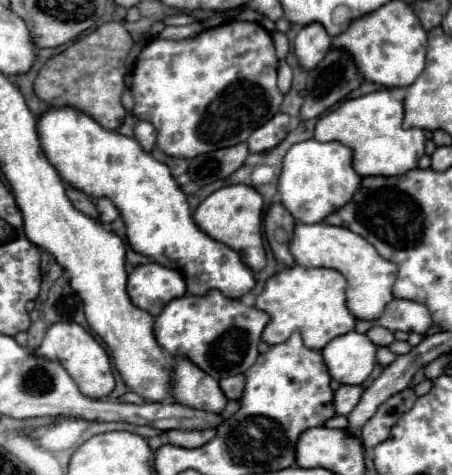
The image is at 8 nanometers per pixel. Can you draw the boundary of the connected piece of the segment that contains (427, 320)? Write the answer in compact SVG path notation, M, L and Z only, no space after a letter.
M393 299L383 315L373 321L357 321L355 331L367 333L371 327L385 327L389 331L407 331L407 333L421 333L425 335L431 327L431 315L429 309L421 303L409 301L409 299Z

